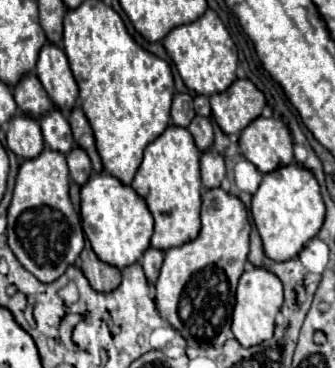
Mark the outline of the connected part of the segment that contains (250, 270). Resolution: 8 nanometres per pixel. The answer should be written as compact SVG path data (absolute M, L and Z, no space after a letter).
M252 264L246 266L244 274L240 276L238 290L236 290L236 306L232 312L232 332L242 346L254 346L268 340L274 334L274 318L282 306L282 282L266 268L254 268Z

